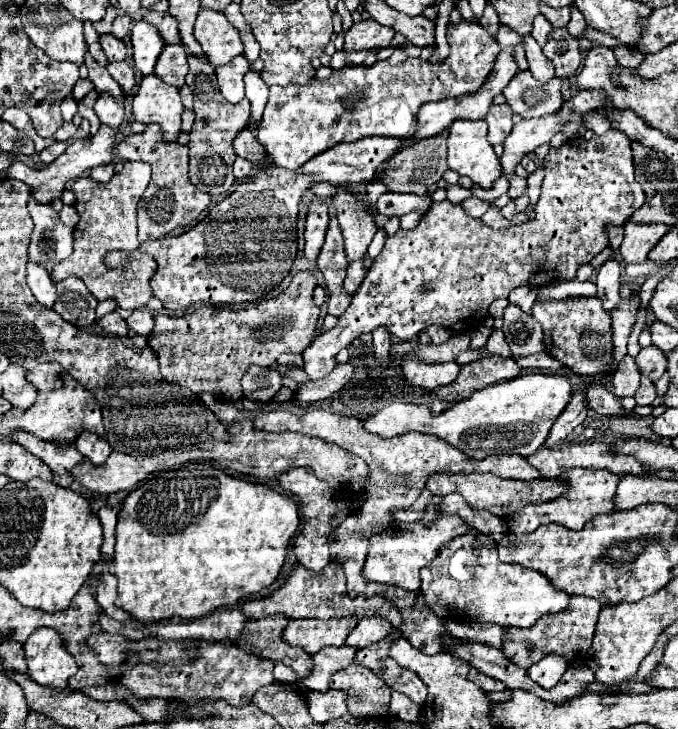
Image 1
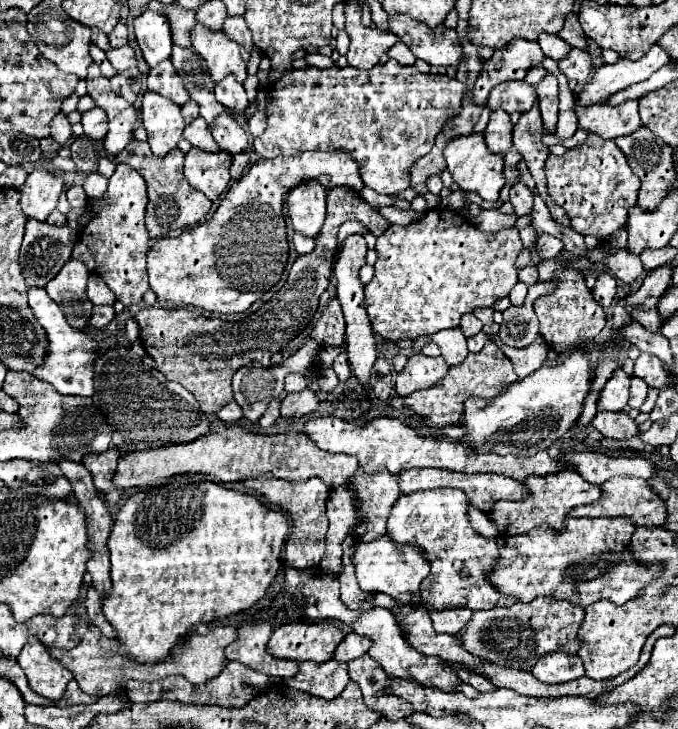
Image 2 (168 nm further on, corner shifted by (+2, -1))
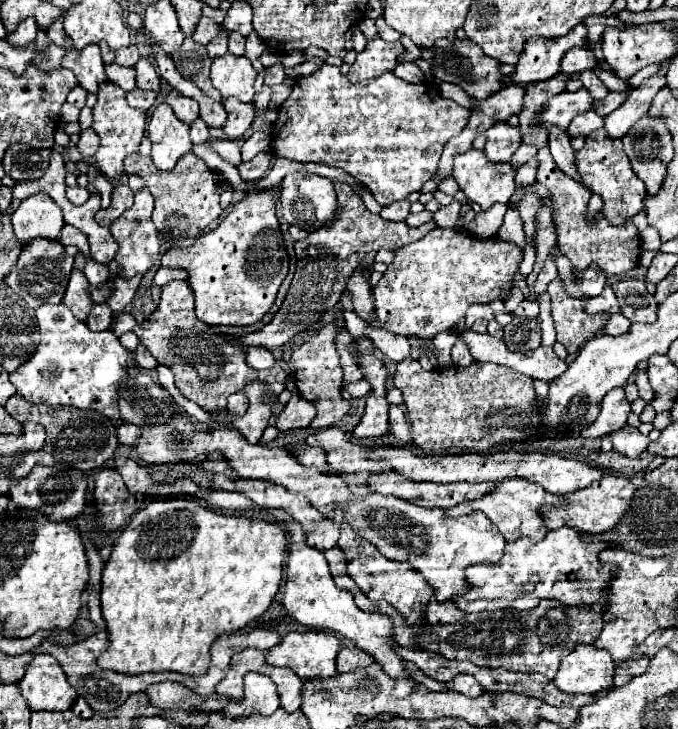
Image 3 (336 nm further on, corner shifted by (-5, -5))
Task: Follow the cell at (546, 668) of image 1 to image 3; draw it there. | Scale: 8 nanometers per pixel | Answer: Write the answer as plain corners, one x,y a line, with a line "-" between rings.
578,645
562,659
554,685
564,693
598,693
610,689
614,677
612,657
592,649
592,645

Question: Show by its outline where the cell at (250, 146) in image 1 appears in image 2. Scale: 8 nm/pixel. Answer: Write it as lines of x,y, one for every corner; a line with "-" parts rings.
221,113
221,117
217,117
217,121
211,125
211,133
215,141
231,155
247,151
247,133
243,125
239,125
231,115

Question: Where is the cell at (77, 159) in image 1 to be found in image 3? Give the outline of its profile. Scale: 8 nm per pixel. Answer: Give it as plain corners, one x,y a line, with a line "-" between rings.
40,191
20,203
20,207
12,215
12,225
16,239
26,245
28,241
32,241
32,237
58,239
64,227
64,219
54,199

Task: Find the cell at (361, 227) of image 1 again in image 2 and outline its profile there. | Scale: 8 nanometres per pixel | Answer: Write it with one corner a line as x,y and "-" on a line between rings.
355,233
347,237
343,243
339,255
337,255
337,265
335,265
335,285
337,285
337,299
343,309
343,317
347,323
347,333
345,333
345,345
347,345
347,359
351,365
351,373
359,379
359,383
365,389
365,395
371,395
371,369
373,363
377,361
377,343
373,337
373,329
369,325
369,317
365,313
365,303
363,303
363,283
359,281
359,269
365,265
365,253
367,253
367,243
363,235

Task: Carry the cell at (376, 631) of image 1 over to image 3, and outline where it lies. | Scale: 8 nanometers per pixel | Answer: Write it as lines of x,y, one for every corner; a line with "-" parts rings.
344,645
336,657
336,665
338,665
338,673
346,673
346,671
354,671
354,669
362,669
374,663
374,657
370,653
366,653
364,649
358,649
356,645

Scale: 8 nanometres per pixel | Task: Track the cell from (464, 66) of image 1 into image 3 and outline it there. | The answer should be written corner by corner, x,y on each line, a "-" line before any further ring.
324,65
316,73
296,79
290,97
280,105
272,151
276,157
292,161
314,161
340,167
366,185
380,205
390,205
408,199
412,191
422,189
422,185
436,173
444,145
466,127
468,119
470,109
438,95
432,83
408,83
388,71
376,79
354,85
340,73
340,67

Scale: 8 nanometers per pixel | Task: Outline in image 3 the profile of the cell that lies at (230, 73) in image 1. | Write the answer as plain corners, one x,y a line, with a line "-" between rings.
228,97
224,101
224,109
228,111
228,121
224,125
224,133
228,139
238,139
250,127
254,119
254,105
242,103
236,97

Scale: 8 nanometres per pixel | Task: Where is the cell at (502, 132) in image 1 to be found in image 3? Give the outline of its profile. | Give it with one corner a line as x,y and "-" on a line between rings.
494,123
486,131
486,147
484,153
494,163
506,163
516,153
522,143
522,135
518,127
510,123

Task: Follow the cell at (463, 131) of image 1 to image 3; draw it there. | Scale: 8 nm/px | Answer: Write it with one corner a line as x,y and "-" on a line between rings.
482,149
456,155
452,177
468,201
478,203
482,209
490,209
494,203
508,203
516,191
510,163
492,163

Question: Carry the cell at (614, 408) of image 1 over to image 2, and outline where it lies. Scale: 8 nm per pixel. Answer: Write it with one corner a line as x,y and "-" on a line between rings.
599,411
595,415
595,419
591,421
591,425
597,431
601,431
603,437
609,437
609,439
631,439
631,437
639,435
635,421
623,411
619,411
619,413

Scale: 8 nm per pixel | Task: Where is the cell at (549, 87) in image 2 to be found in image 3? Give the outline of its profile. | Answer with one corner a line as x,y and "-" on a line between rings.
554,125
550,129
550,153
552,153
554,161
556,161
556,165
564,173
572,175
578,181
576,169
574,169
574,149
570,145
570,137
568,137
566,129
560,127
560,125

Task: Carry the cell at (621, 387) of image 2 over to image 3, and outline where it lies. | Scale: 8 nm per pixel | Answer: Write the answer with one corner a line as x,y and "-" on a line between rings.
622,387
612,389
600,407
600,415
598,419
582,429
582,437
602,437
608,435
616,429
620,429
622,425
626,425
626,419
630,415
630,403
626,399
626,393

